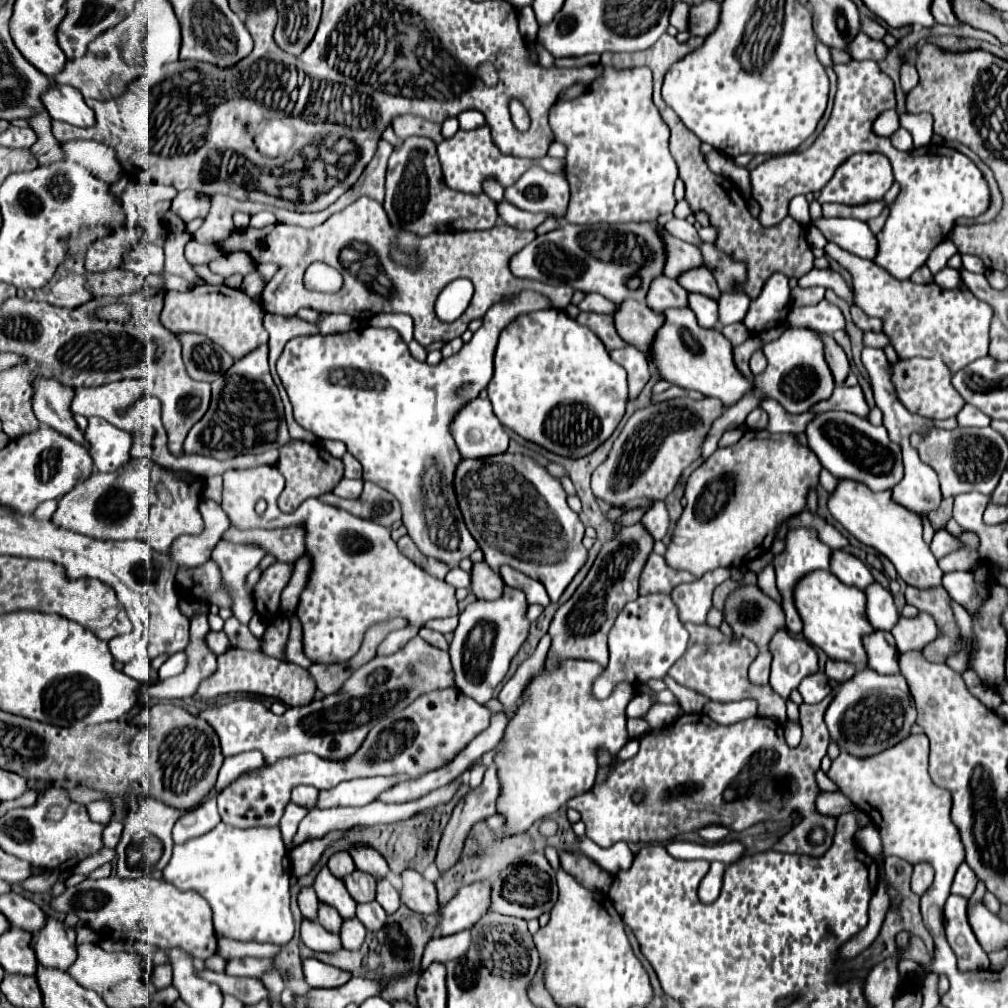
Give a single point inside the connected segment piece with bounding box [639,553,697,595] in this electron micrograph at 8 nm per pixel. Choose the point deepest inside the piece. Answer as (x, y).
(657, 577)

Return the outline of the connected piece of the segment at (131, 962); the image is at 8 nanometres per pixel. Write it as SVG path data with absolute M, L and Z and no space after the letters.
M77 945L77 961L67 973L83 987L103 993L145 967L143 957L129 953L107 953L99 945Z

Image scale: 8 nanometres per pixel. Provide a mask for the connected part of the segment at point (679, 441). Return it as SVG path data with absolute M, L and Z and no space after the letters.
M709 397L701 401L669 399L635 411L615 439L609 457L591 477L595 497L607 501L609 505L621 505L623 501L631 501L635 497L667 497L675 489L679 473L695 461L699 441L703 441L711 421L719 417L719 413L723 413L723 405Z

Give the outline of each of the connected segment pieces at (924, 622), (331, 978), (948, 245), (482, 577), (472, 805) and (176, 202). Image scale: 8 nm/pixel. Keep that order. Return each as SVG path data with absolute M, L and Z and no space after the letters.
M919 613L913 619L901 617L901 625L895 627L891 633L895 637L899 653L905 653L905 651L913 651L913 649L923 649L925 643L929 643L931 639L937 637L937 627L935 627L935 621L931 619L931 615Z
M311 957L303 961L305 969L305 981L313 989L323 989L323 987L339 987L351 979L349 973L343 973L341 969L335 969L331 965L321 963L319 959Z
M951 239L939 243L933 251L931 251L931 257L927 259L927 267L931 269L933 275L937 275L943 267L947 267L947 261L957 253L957 247Z
M481 561L481 563L473 563L473 571L471 571L471 591L475 593L477 599L485 599L485 601L493 601L499 599L503 595L503 579L501 575L493 573L493 569Z
M491 765L491 769L485 771L485 777L483 777L483 783L477 787L477 789L471 789L455 807L453 811L453 817L451 821L447 823L447 829L443 831L443 837L441 837L441 843L439 843L439 851L437 851L437 859L435 859L435 865L441 873L445 873L447 869L451 869L459 857L461 857L461 851L463 851L463 845L465 845L465 839L471 831L471 827L477 823L477 821L483 821L491 815L497 813L497 799L501 795L501 781L497 777L497 769Z
M181 191L175 195L171 203L171 211L177 213L185 223L193 221L195 217L205 217L209 211L209 201L197 199L195 191Z

